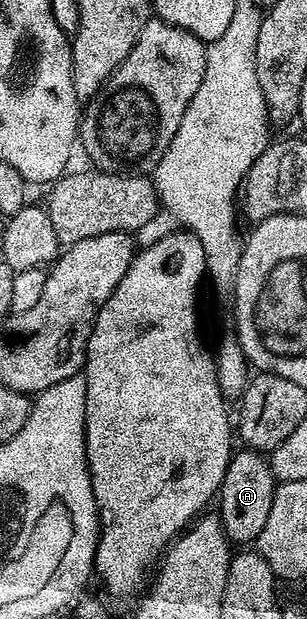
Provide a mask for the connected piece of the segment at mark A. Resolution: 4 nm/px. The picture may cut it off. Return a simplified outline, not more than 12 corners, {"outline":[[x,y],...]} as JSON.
{"outline":[[261,452],[233,454],[218,492],[233,544],[259,540],[276,478]]}

